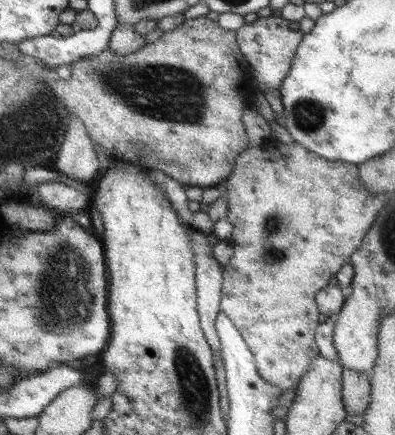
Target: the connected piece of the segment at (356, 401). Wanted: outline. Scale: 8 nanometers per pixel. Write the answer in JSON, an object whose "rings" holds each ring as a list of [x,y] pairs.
{"rings":[[[342,368],[342,403],[346,414],[349,416],[363,415],[369,401],[369,375]]]}

